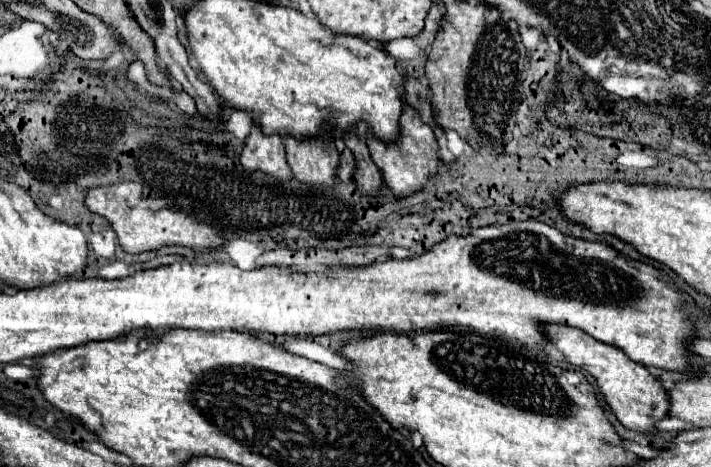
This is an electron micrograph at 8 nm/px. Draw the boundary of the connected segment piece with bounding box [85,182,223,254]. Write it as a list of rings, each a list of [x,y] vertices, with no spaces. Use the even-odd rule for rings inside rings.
[[[121,182],[121,184],[93,188],[89,190],[85,204],[89,210],[101,214],[111,222],[123,250],[131,254],[157,250],[169,244],[181,244],[193,250],[209,250],[223,246],[223,238],[211,226],[169,208],[167,198],[145,198],[139,182]]]

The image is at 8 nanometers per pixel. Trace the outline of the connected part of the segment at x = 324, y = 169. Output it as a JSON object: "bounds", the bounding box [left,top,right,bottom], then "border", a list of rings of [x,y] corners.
{"bounds":[285,138,339,186],"border":[[[285,138],[287,162],[293,170],[295,180],[307,186],[335,186],[337,184],[337,164],[339,152],[333,144],[323,144],[321,138],[297,142],[295,138]]]}

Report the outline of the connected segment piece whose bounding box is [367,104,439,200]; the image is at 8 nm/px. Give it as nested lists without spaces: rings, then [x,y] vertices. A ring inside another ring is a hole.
[[[405,104],[405,108],[403,108],[401,126],[403,126],[401,138],[391,146],[381,144],[371,134],[367,136],[371,158],[379,166],[379,170],[383,172],[385,184],[391,188],[391,192],[393,192],[393,196],[397,196],[397,200],[421,192],[423,186],[427,186],[427,182],[437,176],[437,168],[439,168],[439,158],[437,158],[439,146],[437,146],[433,128],[423,124],[419,118],[419,112],[415,108],[411,108],[409,104]]]

